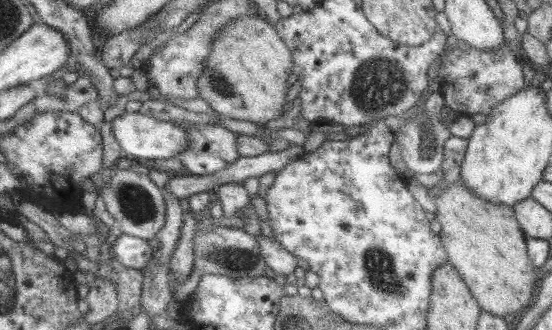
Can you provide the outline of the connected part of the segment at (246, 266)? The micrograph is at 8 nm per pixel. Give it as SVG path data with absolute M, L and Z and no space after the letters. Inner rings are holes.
M214 227L210 232L201 233L197 228L195 237L196 266L194 272L186 282L176 291L174 297L180 301L189 300L192 293L198 288L201 276L206 273L225 274L232 278L245 276L262 276L267 273L269 265L261 253L257 236L232 227Z

